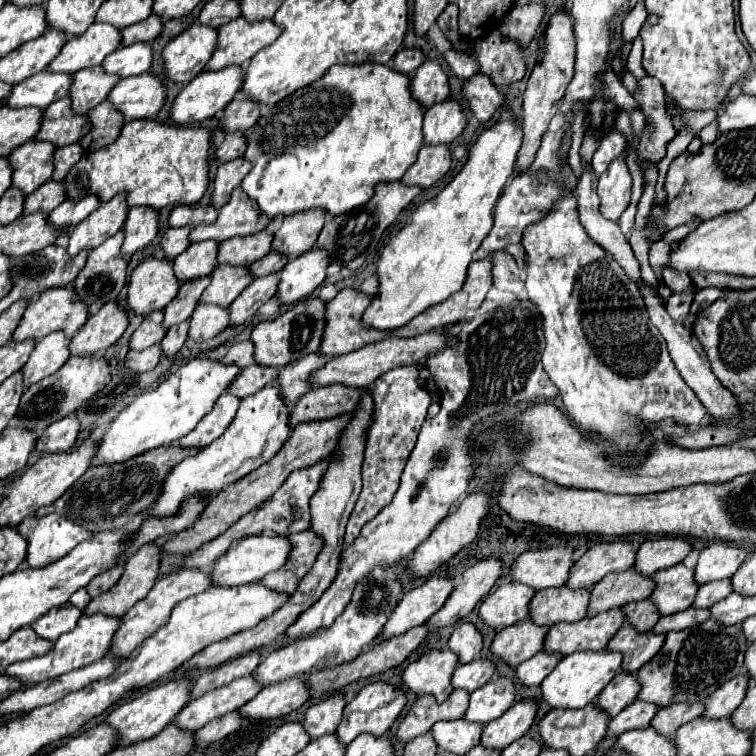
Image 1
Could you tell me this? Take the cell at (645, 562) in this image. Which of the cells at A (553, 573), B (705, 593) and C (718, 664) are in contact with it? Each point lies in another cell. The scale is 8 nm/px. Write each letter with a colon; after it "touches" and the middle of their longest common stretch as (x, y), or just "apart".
A: apart
B: apart
C: apart

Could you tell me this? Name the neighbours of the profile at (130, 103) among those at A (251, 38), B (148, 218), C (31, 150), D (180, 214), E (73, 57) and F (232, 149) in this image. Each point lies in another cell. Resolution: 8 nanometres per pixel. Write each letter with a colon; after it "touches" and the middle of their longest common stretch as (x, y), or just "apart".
A: apart
B: apart
C: apart
D: apart
E: apart
F: apart

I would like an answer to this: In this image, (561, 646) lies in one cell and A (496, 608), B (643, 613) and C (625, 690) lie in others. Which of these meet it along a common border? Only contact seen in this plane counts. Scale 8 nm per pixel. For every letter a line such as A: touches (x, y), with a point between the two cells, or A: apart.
A: apart
B: touches (624, 613)
C: apart

